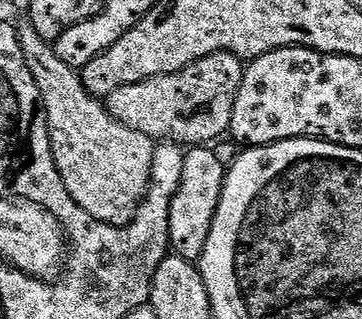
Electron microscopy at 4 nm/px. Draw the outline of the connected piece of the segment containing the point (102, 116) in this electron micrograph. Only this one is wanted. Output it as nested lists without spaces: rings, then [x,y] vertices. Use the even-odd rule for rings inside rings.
[[[31,22],[19,25],[22,54],[38,82],[42,108],[48,118],[48,133],[54,162],[68,196],[86,214],[103,224],[123,226],[141,211],[148,183],[152,180],[152,159],[157,141],[132,130],[108,113],[105,101],[86,90],[81,73],[58,58],[55,47],[34,30]]]

